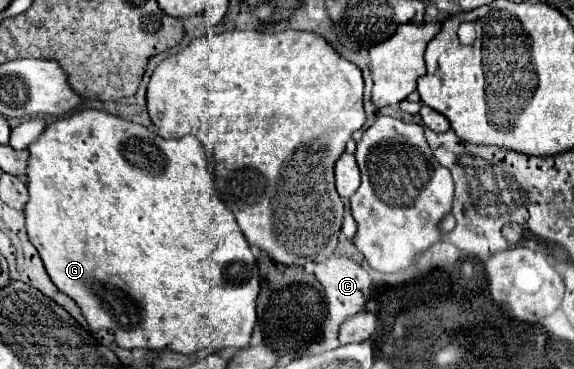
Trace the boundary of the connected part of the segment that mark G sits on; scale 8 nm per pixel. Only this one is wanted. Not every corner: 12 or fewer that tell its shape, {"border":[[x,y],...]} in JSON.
{"border":[[194,137],[30,145],[30,243],[118,347],[246,347],[260,277]]}

